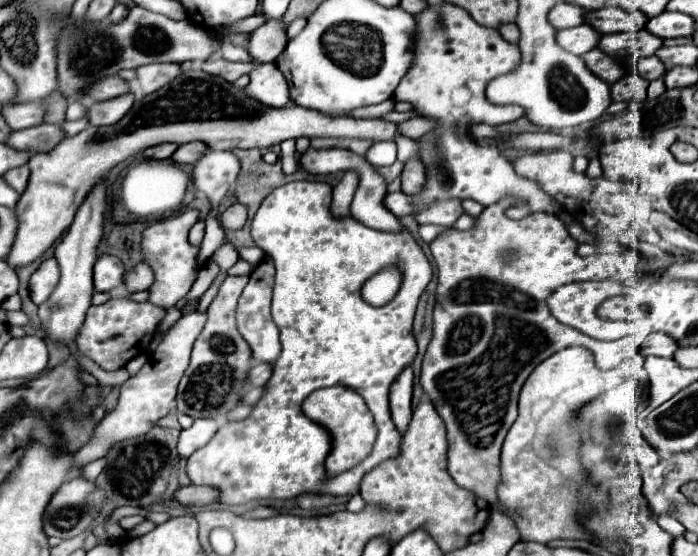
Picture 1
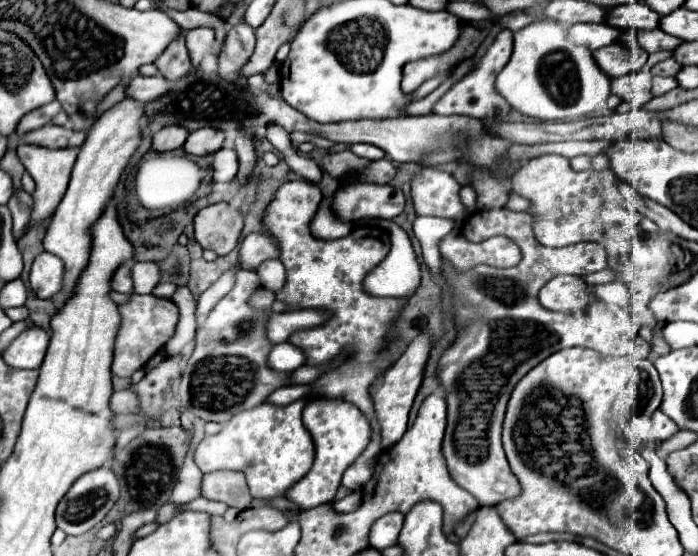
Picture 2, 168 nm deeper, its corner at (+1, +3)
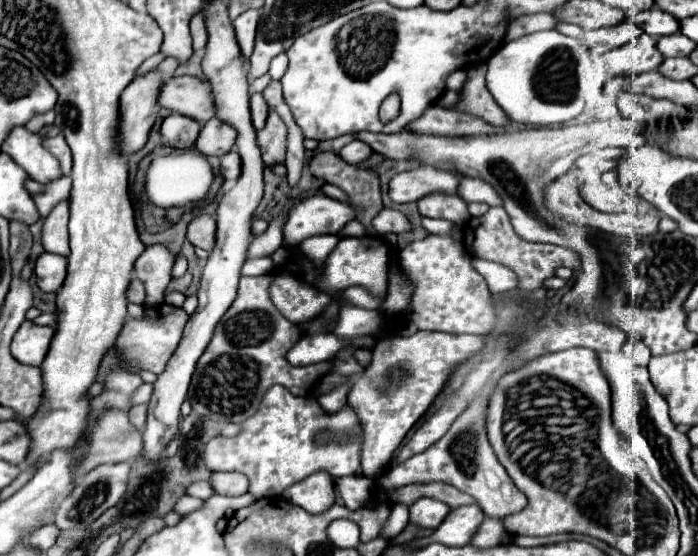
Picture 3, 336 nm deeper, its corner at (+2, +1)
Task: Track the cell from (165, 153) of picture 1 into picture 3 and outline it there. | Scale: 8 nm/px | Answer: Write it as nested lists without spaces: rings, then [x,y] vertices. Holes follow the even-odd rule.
[[[172,114],[172,116],[164,118],[162,128],[160,128],[166,144],[172,146],[172,148],[190,148],[190,146],[194,146],[200,130],[202,130],[202,126],[196,120],[186,118],[182,114]]]

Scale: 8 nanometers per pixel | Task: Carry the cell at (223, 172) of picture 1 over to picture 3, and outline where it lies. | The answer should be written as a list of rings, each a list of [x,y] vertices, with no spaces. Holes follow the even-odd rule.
[[[228,152],[220,158],[220,172],[226,180],[238,180],[240,172],[242,172],[242,162],[240,162],[240,154],[238,152]]]

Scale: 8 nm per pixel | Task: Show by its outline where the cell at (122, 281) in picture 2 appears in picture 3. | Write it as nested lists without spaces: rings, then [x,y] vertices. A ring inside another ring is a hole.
[[[134,278],[134,280],[130,282],[126,296],[128,296],[128,300],[130,300],[130,302],[134,302],[134,304],[140,304],[140,306],[144,304],[146,290],[144,290],[144,286],[142,286],[142,282],[140,282],[138,278]]]

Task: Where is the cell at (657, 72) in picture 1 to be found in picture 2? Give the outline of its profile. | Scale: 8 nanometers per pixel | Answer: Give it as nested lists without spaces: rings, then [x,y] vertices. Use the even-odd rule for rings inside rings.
[[[667,58],[667,60],[663,60],[663,62],[657,62],[657,64],[651,68],[651,74],[653,74],[653,76],[675,76],[679,68],[681,68],[681,66],[679,66],[673,58]]]

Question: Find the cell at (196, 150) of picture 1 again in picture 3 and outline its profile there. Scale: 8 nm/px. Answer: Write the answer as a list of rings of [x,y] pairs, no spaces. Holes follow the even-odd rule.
[[[212,118],[210,122],[204,124],[194,146],[206,156],[224,156],[226,152],[232,150],[236,136],[238,134],[230,124],[218,120],[218,118]]]

